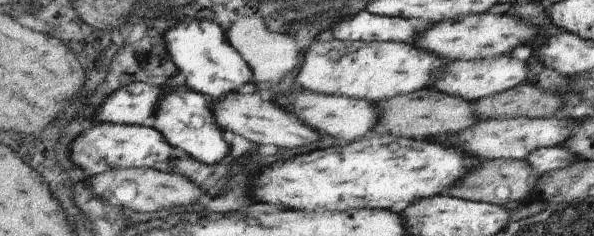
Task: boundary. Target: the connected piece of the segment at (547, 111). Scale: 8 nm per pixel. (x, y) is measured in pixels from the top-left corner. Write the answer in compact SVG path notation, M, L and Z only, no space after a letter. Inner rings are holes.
M534 82L520 83L504 92L475 100L471 111L478 120L551 117L562 101L554 94L536 89Z

